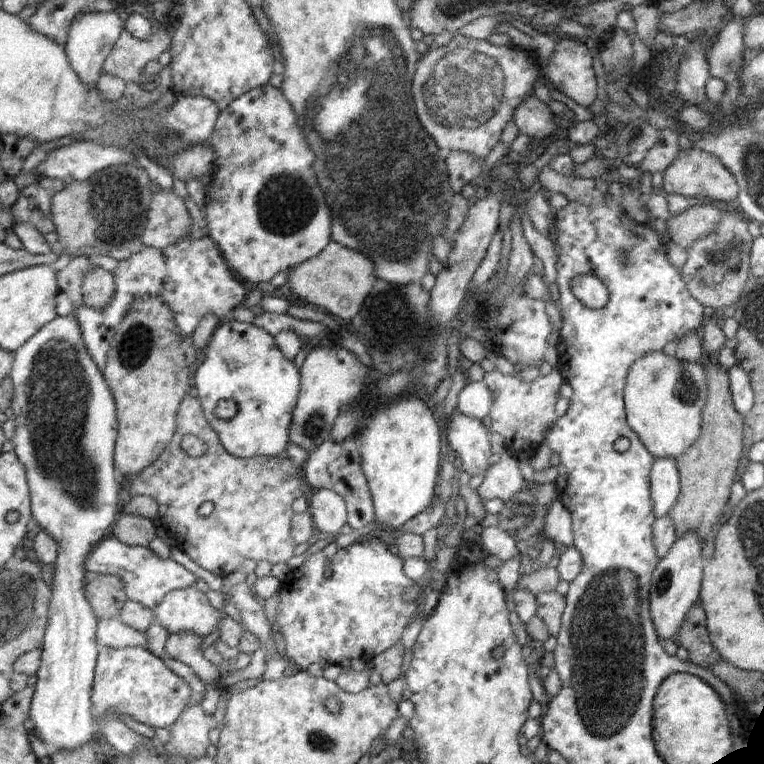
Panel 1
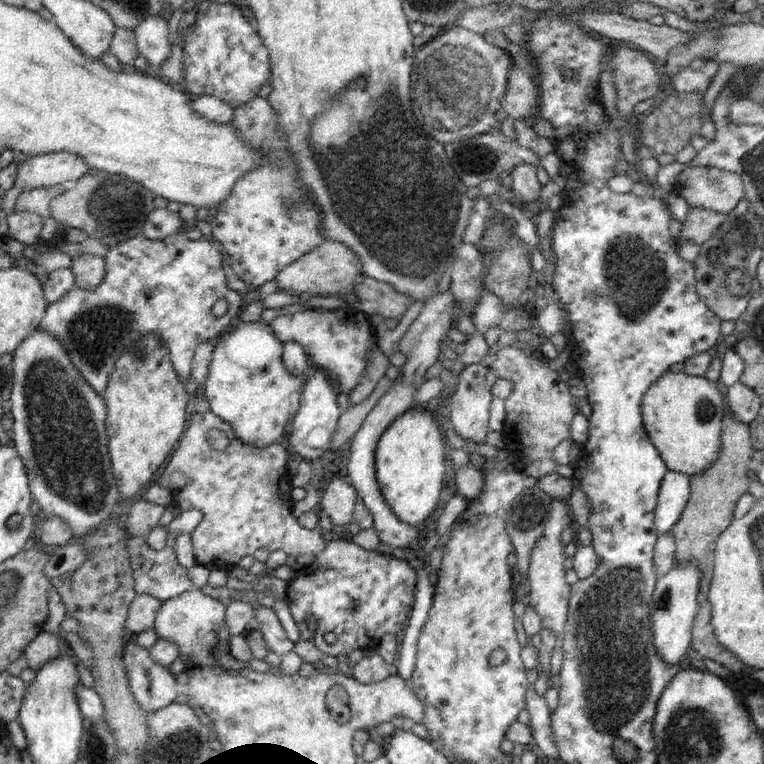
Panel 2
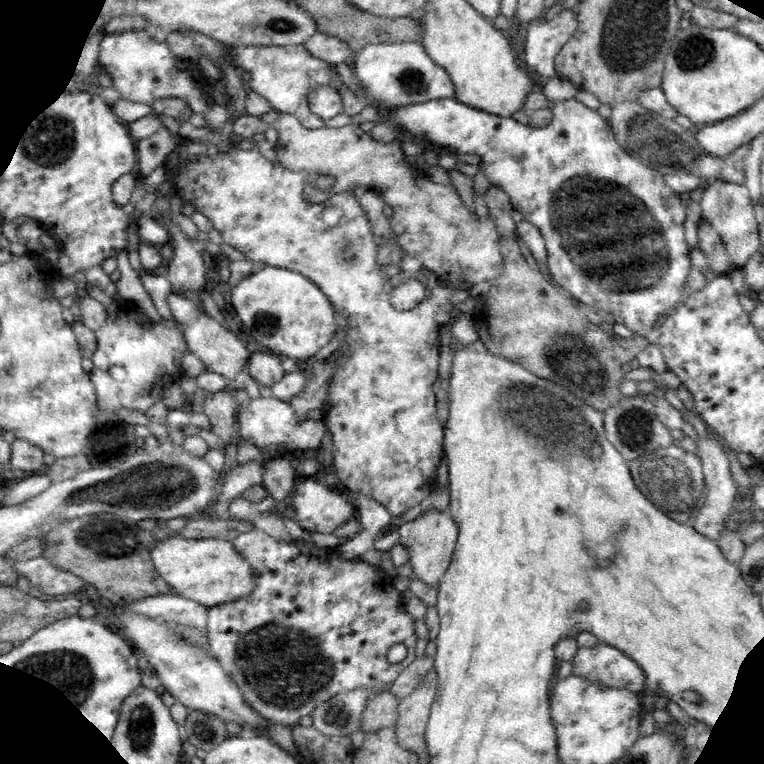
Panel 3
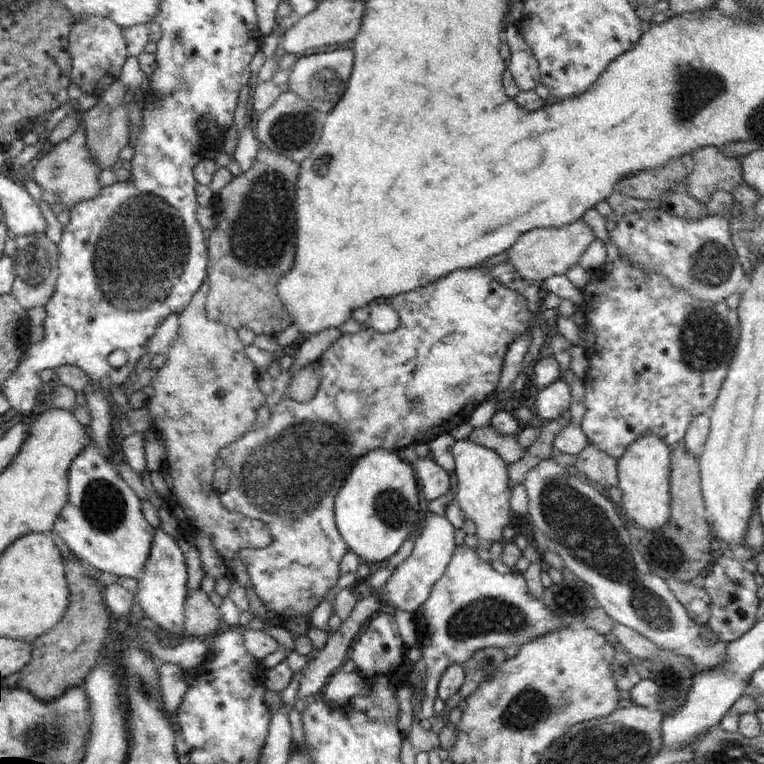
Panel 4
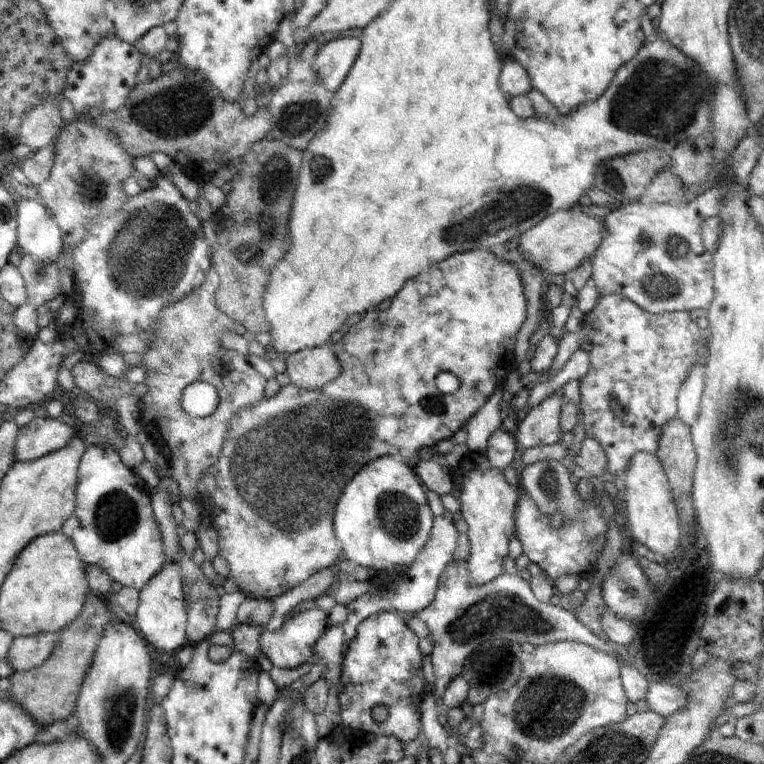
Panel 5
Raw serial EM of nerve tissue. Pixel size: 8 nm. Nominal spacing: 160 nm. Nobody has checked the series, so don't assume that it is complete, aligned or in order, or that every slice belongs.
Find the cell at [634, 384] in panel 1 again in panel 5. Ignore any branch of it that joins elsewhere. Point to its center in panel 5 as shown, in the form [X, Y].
[34, 500]

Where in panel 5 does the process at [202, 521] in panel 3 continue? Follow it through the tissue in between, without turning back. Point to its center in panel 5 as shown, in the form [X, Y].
[592, 462]

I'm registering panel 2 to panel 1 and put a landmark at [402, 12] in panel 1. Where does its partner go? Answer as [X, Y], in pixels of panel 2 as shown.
[400, 13]

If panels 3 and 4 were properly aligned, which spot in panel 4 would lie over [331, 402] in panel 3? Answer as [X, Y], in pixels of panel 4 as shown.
[432, 414]

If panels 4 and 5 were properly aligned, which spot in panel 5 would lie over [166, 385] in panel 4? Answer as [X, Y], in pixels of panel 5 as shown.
[171, 383]

